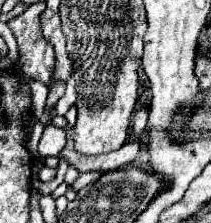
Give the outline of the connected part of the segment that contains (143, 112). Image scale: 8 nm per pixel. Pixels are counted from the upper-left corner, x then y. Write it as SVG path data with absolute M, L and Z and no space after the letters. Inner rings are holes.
M138 109L132 119L134 135L142 135L146 131L146 121L148 121L148 109Z

